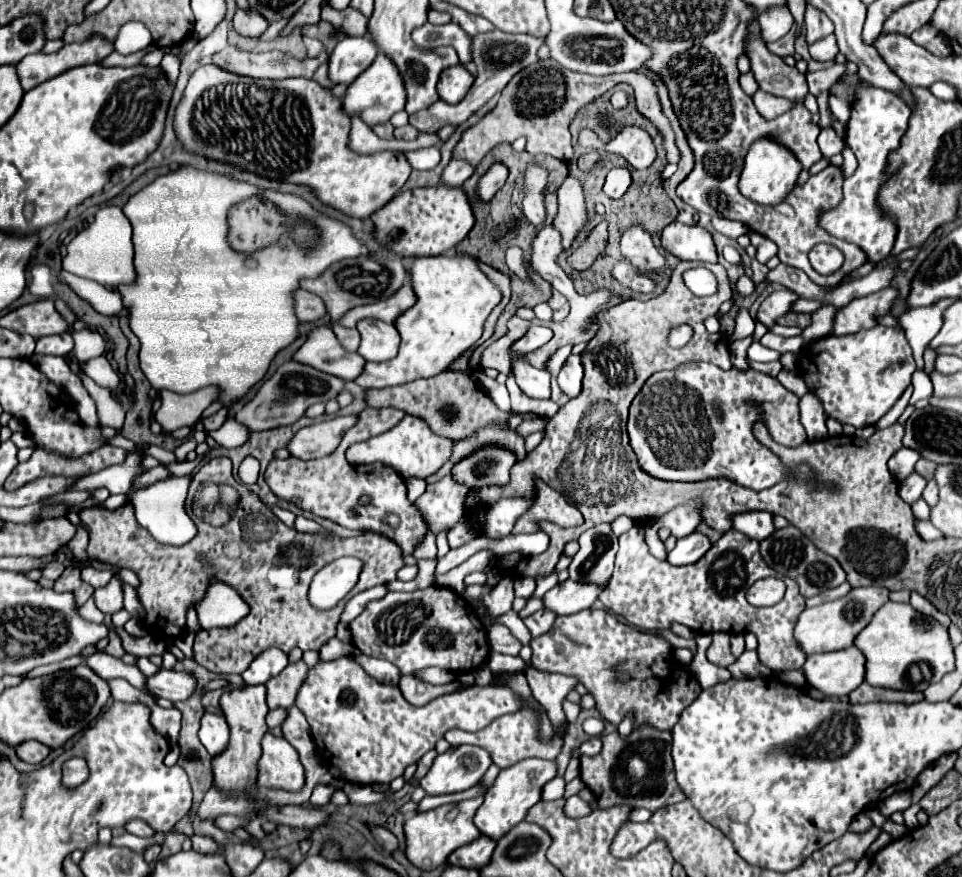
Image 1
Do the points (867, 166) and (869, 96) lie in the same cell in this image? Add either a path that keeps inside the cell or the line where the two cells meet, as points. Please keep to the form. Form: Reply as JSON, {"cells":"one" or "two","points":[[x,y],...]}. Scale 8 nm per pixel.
{"cells":"one","points":[[871,131]]}

